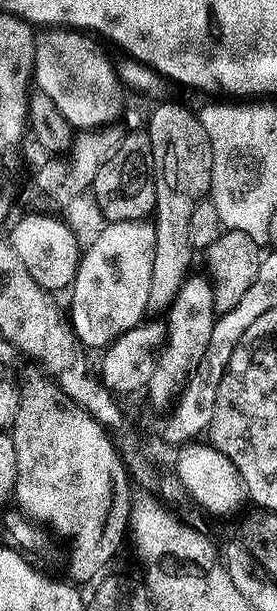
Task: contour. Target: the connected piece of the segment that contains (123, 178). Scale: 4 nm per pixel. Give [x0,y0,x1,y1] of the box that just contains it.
[93,129,155,222]

